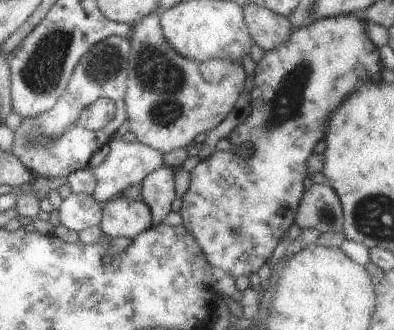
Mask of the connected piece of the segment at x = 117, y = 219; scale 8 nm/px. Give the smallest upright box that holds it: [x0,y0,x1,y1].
[99,196,152,240]

